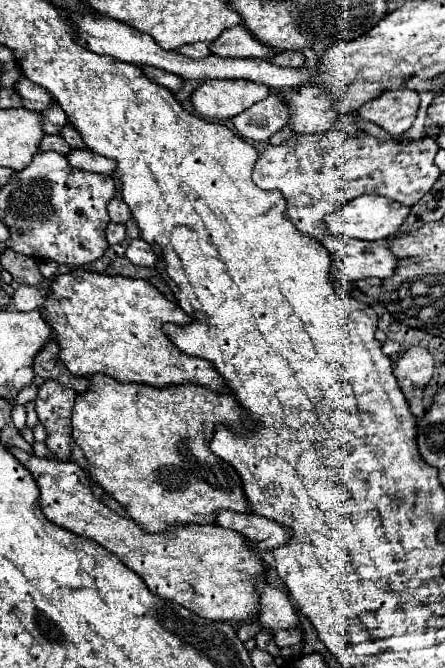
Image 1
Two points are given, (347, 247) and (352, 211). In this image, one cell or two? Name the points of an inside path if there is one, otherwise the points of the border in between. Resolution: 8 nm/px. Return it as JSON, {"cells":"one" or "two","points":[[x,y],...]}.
{"cells":"two","points":[[327,234],[347,236],[347,238],[354,238],[357,240],[364,241],[385,242]]}

